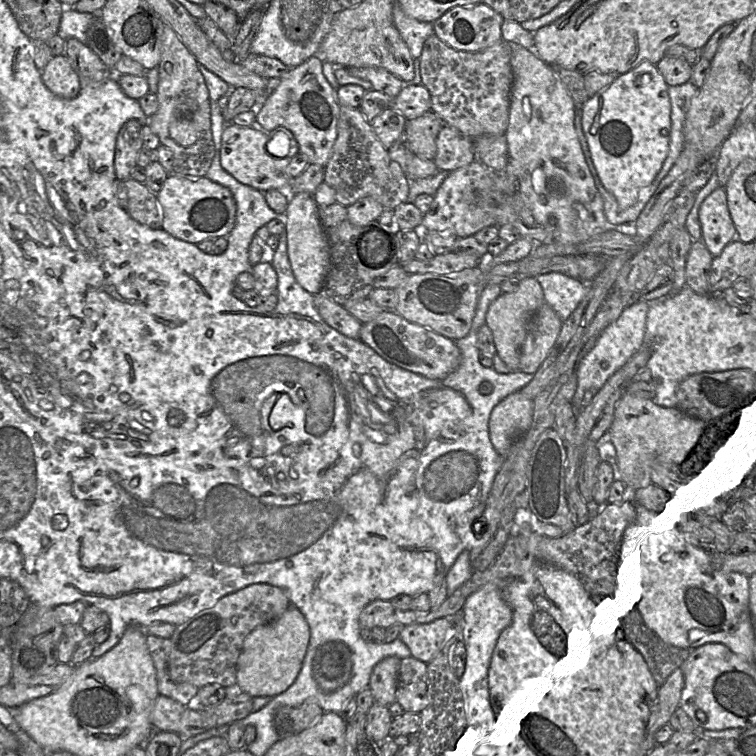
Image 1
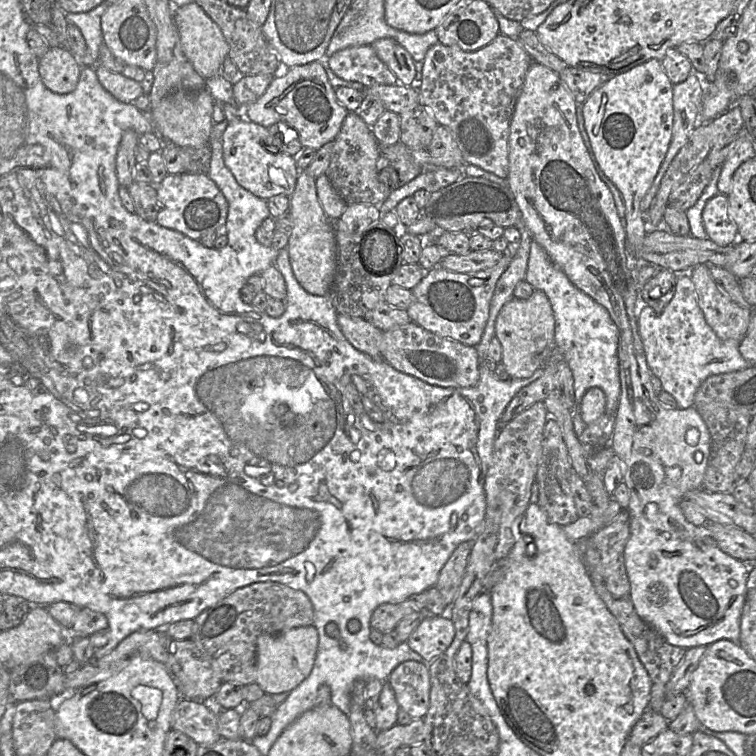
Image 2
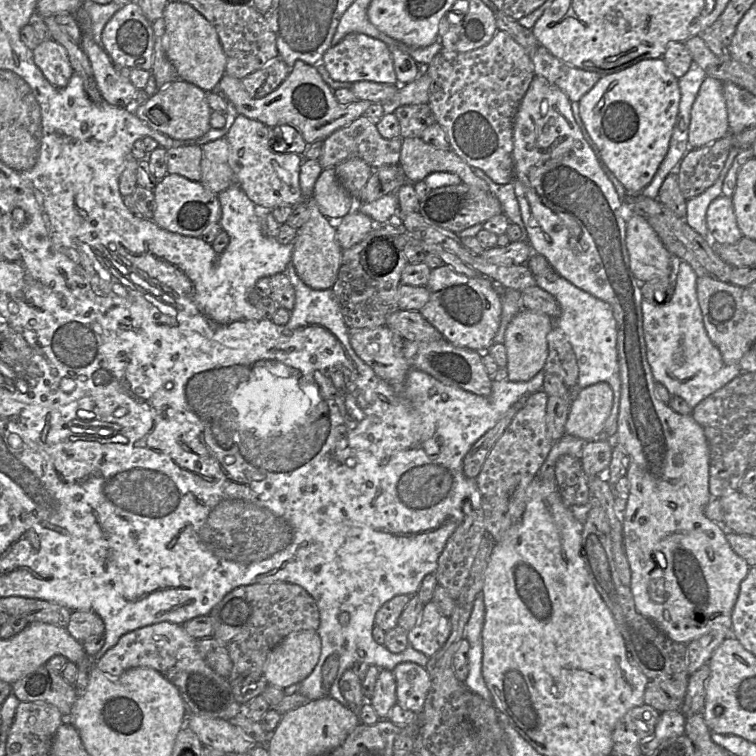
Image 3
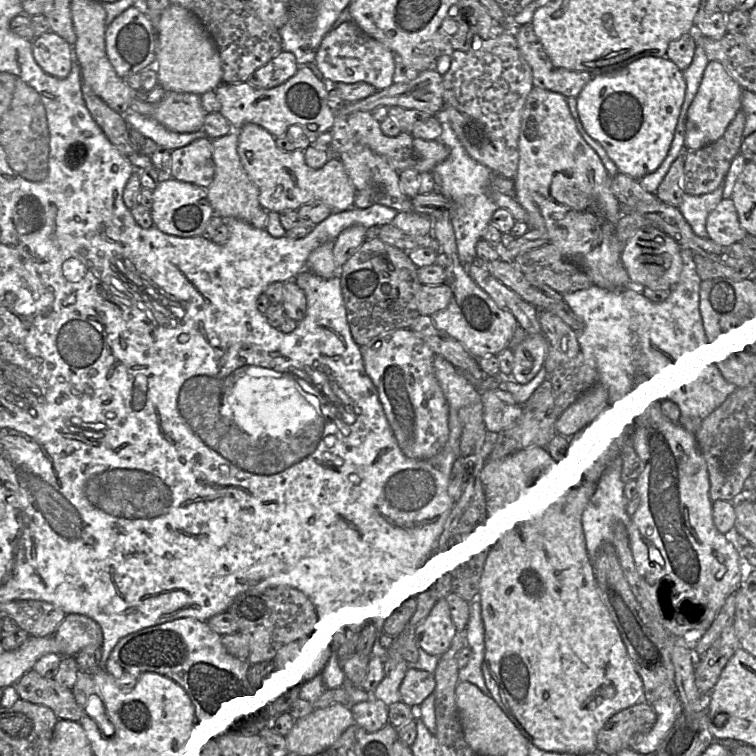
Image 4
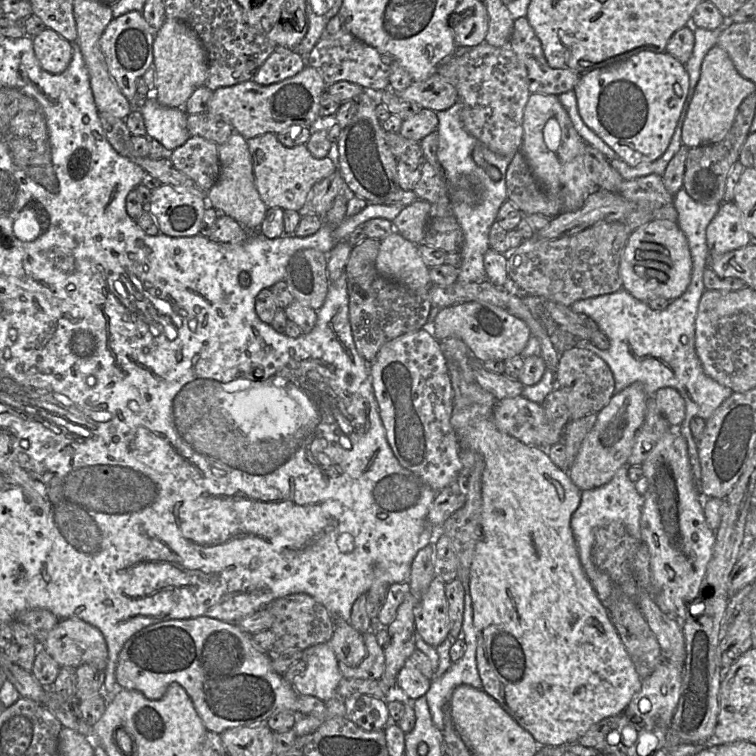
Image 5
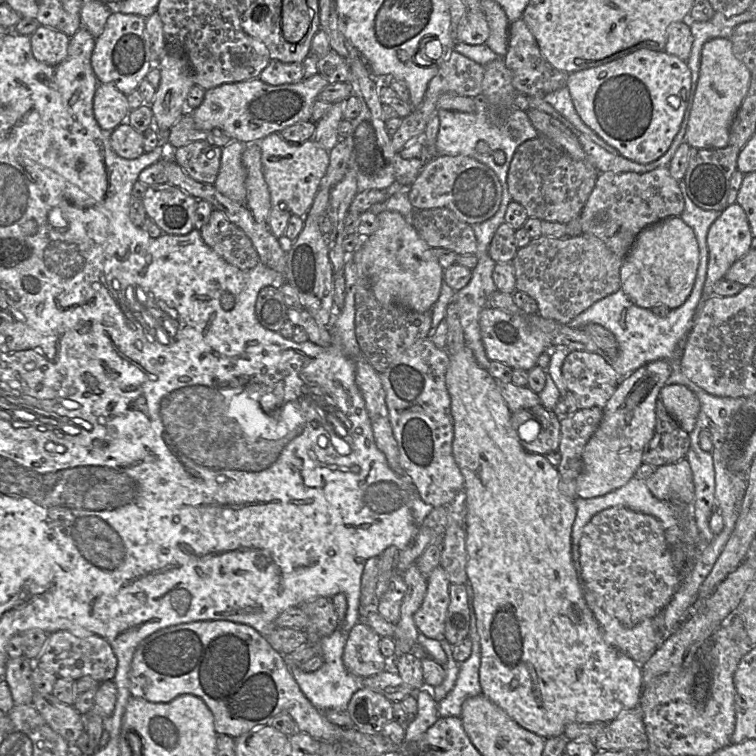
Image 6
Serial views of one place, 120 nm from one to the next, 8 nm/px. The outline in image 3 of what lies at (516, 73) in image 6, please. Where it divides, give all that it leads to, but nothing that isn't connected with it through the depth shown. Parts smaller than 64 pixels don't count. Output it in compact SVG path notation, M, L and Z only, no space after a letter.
M541 45L529 53L535 76L546 78L551 84L561 89L571 102L579 103L602 76L597 72L566 64Z

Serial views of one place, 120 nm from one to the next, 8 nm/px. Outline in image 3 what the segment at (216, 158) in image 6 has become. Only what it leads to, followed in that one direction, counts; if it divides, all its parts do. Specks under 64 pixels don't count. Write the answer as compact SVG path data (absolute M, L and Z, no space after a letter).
M186 145L167 150L169 174L183 176L191 181L201 181L202 146Z

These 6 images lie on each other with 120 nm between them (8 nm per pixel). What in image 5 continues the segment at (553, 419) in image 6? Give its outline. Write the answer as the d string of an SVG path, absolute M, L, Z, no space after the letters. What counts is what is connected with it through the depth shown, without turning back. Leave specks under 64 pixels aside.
M523 396L505 398L493 409L496 427L528 446L547 449L561 441L563 431L556 431L543 407Z

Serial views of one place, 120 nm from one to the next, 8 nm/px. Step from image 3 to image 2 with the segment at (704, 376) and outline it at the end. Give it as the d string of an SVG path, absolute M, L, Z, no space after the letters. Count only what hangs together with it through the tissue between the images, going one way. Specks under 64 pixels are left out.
M689 272L679 273L675 294L664 309L656 312L650 305L643 307L639 334L648 367L661 381L663 390L674 397L679 409L694 406L695 393L708 377L750 367L739 352L740 341L721 340L707 324Z

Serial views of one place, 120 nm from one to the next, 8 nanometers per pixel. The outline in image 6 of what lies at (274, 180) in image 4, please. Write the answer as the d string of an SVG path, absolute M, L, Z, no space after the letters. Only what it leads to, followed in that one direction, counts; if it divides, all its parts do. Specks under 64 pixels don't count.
M272 133L258 142L261 149L262 171L267 183L272 206L288 209L293 215L305 217L311 209L320 183L330 163L329 152L312 139L301 144L285 141L280 133Z

